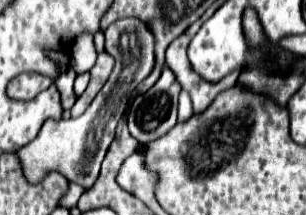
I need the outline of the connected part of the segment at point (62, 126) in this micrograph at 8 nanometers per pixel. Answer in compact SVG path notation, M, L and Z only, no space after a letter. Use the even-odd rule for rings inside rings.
M134 18L119 19L118 22L110 24L104 32L106 44L104 50L114 58L114 70L102 90L96 94L92 104L86 108L86 112L78 118L70 120L46 120L36 140L26 144L18 150L18 158L22 162L22 168L26 170L26 176L34 180L36 172L44 176L46 170L58 170L68 180L78 182L84 188L90 188L100 172L100 164L106 156L106 150L110 142L114 140L114 130L118 120L122 118L126 104L136 90L136 86L152 72L152 54L154 54L154 36L150 28ZM136 40L136 46L134 46ZM122 44L128 44L122 48Z

